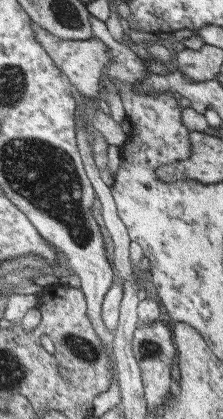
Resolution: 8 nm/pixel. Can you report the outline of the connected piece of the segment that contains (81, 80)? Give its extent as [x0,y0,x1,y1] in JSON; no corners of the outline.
[33,23,109,101]

